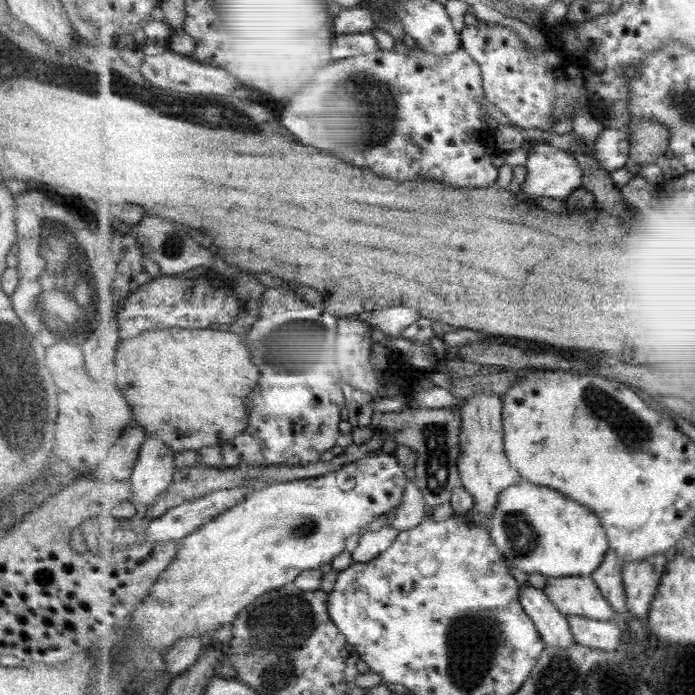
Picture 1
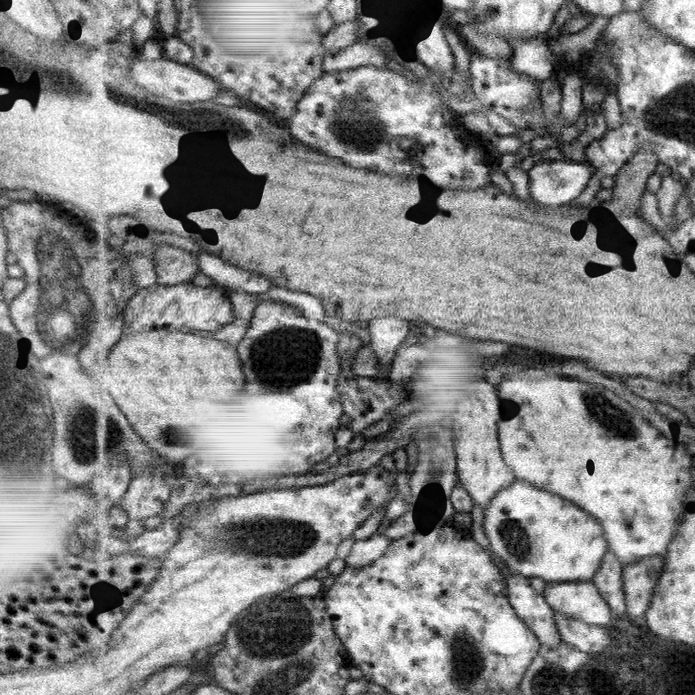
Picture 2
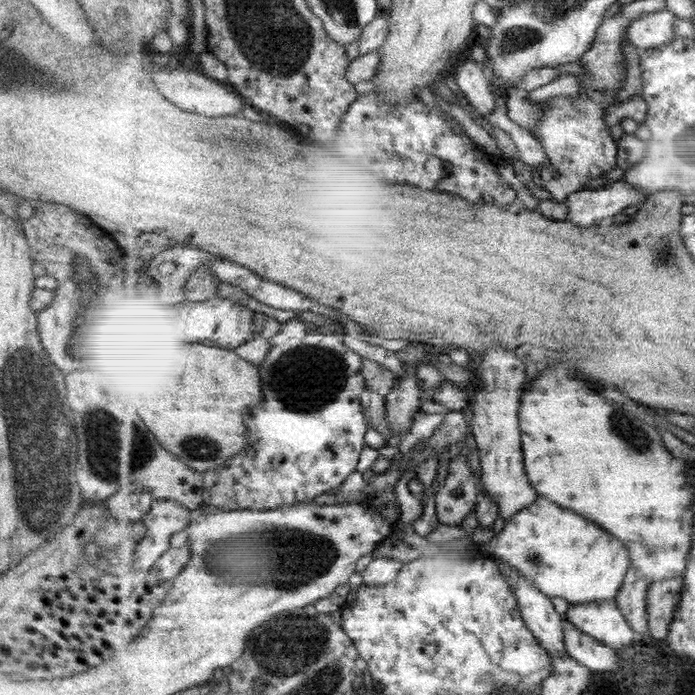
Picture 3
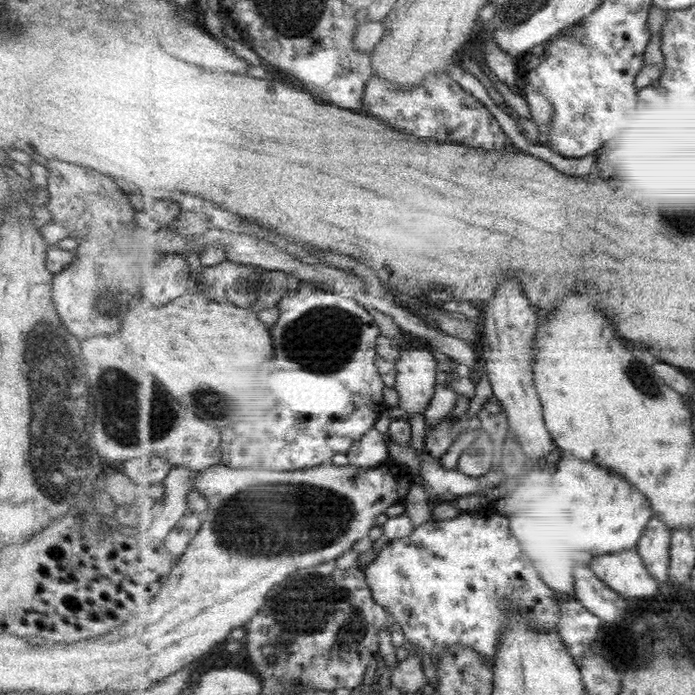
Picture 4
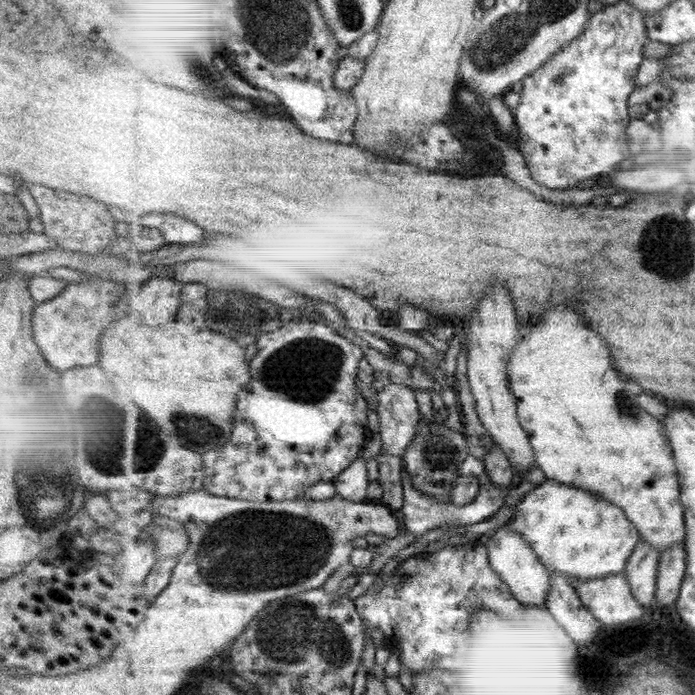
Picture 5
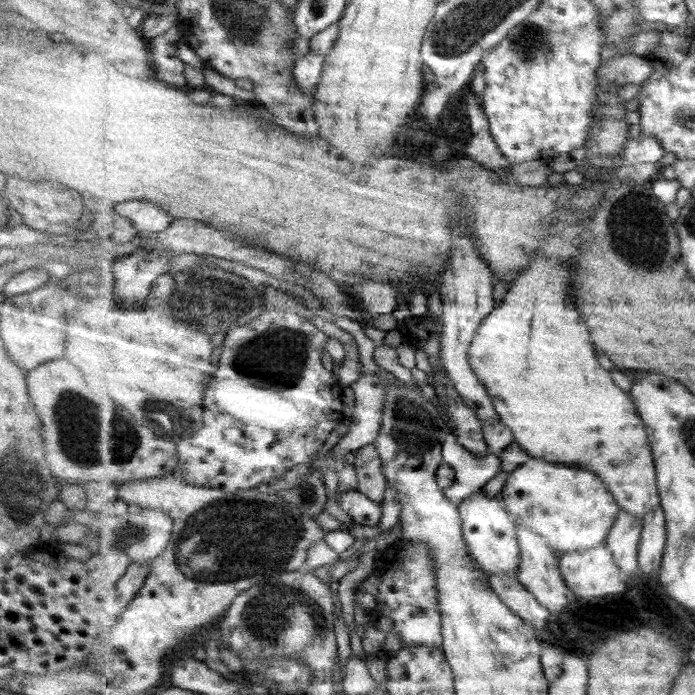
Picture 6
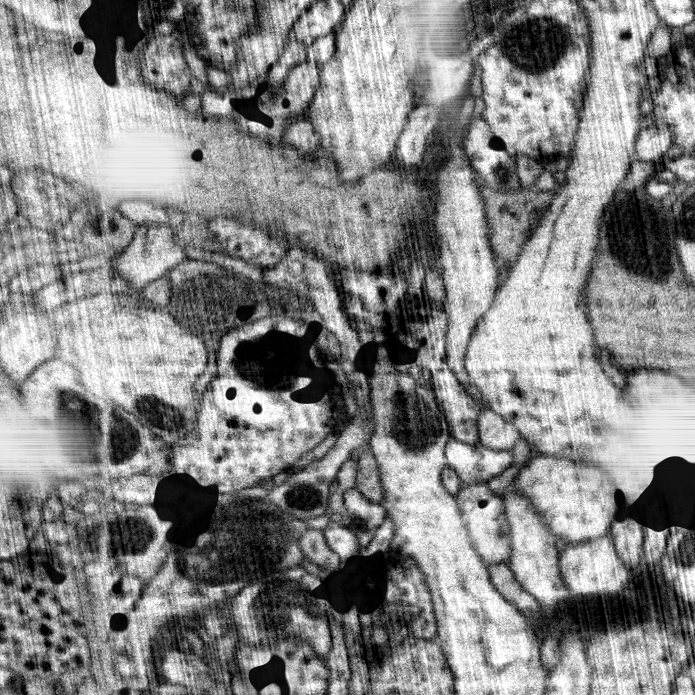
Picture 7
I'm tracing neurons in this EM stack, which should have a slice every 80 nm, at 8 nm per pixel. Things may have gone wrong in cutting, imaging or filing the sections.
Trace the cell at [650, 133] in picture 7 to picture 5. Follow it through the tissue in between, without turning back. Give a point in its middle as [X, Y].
[657, 178]

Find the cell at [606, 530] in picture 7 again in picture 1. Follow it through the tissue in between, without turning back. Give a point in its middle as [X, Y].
[544, 532]

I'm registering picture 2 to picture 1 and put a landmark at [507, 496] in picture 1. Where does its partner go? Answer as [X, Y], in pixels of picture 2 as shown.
[504, 504]

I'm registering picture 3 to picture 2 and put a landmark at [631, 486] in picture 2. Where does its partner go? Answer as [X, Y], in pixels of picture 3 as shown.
[653, 513]

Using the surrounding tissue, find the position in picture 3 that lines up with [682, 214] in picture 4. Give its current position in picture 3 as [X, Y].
[665, 258]

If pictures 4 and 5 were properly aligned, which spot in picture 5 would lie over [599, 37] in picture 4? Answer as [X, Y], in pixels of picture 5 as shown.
[587, 68]

